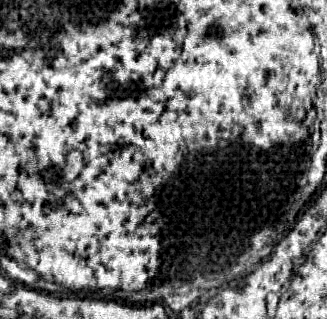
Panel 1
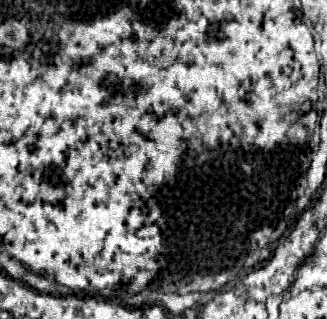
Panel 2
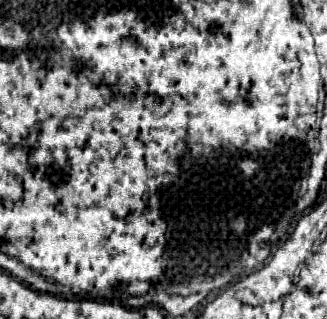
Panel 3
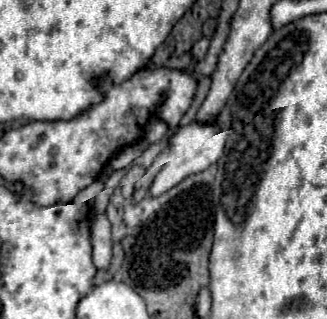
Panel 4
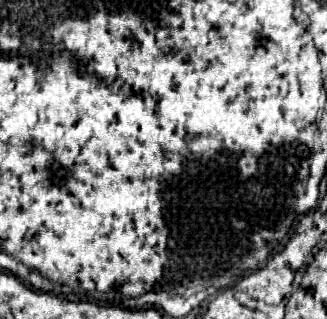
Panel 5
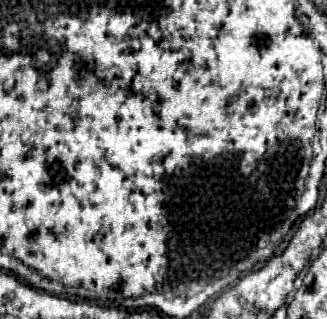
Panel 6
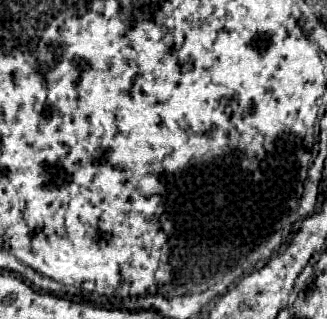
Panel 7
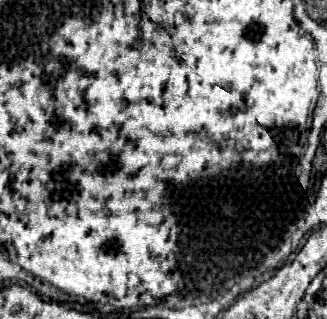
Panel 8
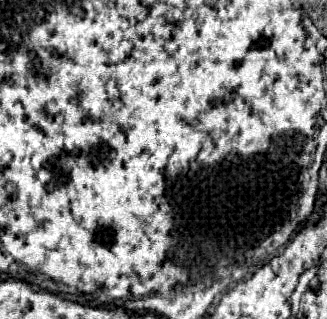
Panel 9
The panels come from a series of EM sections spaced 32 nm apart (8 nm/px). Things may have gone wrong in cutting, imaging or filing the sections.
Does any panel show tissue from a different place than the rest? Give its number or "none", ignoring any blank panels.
4

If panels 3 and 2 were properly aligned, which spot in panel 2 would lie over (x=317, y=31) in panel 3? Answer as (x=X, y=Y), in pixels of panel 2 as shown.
(x=317, y=31)

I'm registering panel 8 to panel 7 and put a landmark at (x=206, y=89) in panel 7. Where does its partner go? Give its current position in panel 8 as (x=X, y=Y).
(x=214, y=99)

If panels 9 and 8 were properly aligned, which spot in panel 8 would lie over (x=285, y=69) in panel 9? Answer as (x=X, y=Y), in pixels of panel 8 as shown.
(x=277, y=59)

